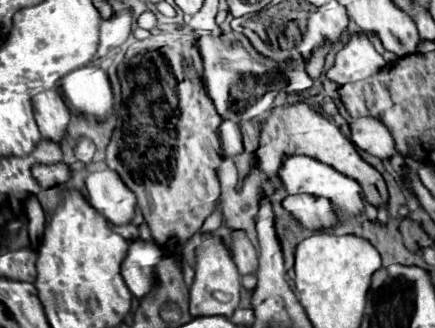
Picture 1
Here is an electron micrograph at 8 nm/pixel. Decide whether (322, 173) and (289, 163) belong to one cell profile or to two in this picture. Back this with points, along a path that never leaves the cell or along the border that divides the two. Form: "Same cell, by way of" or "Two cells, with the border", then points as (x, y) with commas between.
Same cell, by way of (306, 171)

